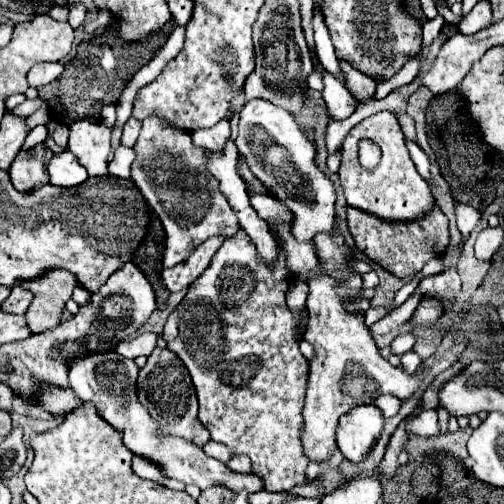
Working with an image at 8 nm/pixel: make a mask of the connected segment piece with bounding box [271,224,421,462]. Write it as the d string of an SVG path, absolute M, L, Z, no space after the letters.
M289 224L271 226L271 232L287 250L287 266L297 278L303 280L307 274L315 274L313 280L307 280L309 324L305 340L313 344L315 358L309 368L301 444L305 456L311 462L329 462L337 448L337 422L345 412L359 404L371 404L377 396L387 392L395 394L401 400L411 398L413 392L421 386L421 380L417 376L407 376L403 368L395 368L387 360L383 360L371 332L363 324L363 316L351 316L349 312L345 312L345 306L341 304L341 300L337 300L337 292L333 292L333 280L329 280L329 276L321 276L321 272L317 272L315 268L317 256L313 252L313 240L309 240L309 244L297 244L293 236L289 236Z

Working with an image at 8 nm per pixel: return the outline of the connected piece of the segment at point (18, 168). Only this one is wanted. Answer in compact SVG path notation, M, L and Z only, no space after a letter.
M43 144L35 146L31 150L19 152L17 160L13 162L13 166L9 170L9 176L11 176L11 184L17 188L17 192L23 192L23 194L33 192L35 188L47 184L49 176L45 170Z

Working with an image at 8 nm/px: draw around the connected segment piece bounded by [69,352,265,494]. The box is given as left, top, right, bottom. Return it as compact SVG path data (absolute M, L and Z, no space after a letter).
M107 352L105 356L85 356L85 360L73 360L73 364L69 364L69 380L73 392L83 402L93 404L97 414L105 418L105 422L109 422L117 432L123 434L123 444L133 454L153 462L165 478L175 478L185 484L195 484L201 490L213 488L217 484L235 492L247 490L249 494L265 490L257 474L231 472L219 460L209 458L197 444L181 436L165 434L137 400L137 372L139 372L137 364L133 360L123 358L117 352Z

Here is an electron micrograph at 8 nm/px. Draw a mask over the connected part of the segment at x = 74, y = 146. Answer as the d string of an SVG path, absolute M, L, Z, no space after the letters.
M79 120L71 126L69 150L85 168L89 168L89 176L107 174L107 156L111 150L109 136L111 132L105 124Z

